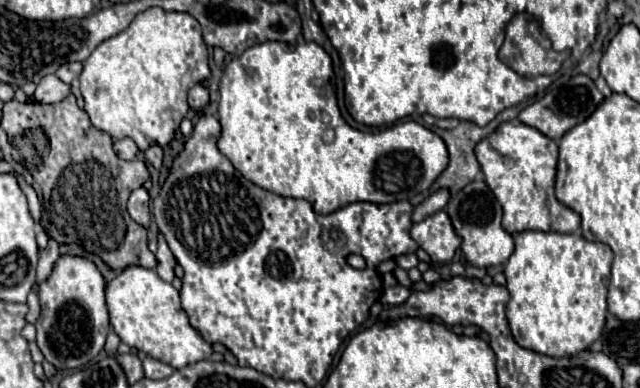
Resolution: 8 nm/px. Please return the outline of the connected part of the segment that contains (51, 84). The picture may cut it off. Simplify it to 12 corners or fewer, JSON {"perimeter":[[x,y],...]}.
{"perimeter":[[45,75],[33,99],[37,103],[59,103],[69,85],[57,75]]}

